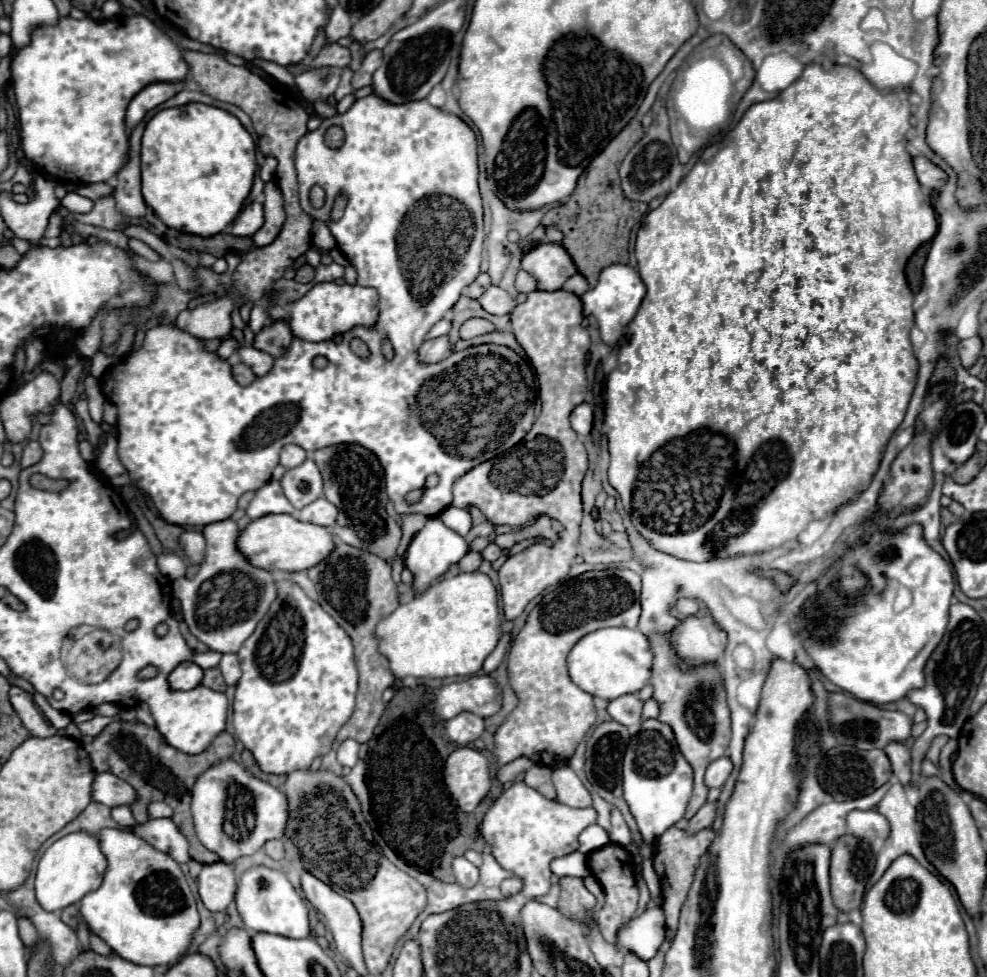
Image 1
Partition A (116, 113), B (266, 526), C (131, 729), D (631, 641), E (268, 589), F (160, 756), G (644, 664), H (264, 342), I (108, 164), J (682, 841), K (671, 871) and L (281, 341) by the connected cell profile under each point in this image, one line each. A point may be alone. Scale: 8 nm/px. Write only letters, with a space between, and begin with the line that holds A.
A I
B
C F
D G
E
H L
J K

